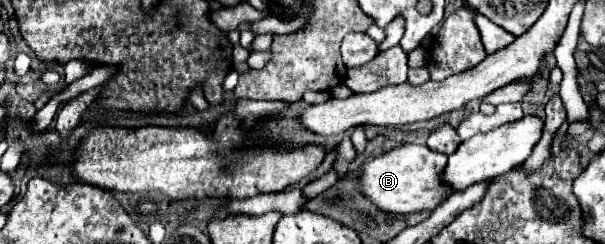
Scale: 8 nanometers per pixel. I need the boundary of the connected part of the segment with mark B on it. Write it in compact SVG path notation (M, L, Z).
M397 145L361 167L357 175L361 181L361 195L371 199L371 203L385 213L409 215L417 211L431 211L447 197L447 189L441 183L445 163L447 155L431 151L427 145Z

